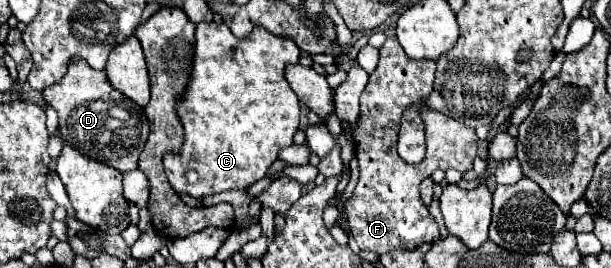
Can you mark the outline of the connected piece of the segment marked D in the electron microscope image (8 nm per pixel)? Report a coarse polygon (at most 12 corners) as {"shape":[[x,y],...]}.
{"shape":[[73,58],[43,90],[63,144],[137,168],[143,108]]}

